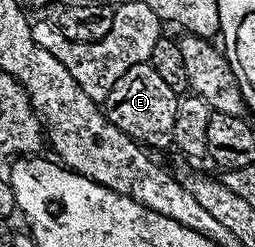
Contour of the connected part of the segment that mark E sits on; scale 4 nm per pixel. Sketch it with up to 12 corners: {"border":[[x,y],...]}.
{"border":[[146,62],[102,110],[145,148],[171,148],[178,92]]}

